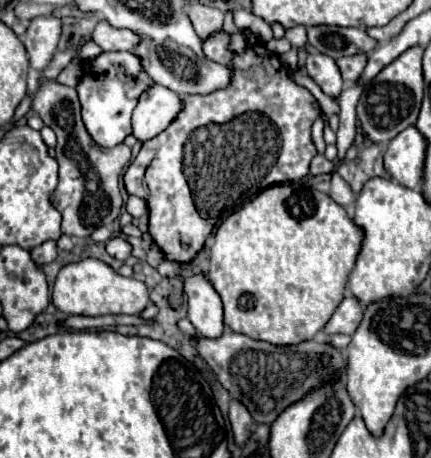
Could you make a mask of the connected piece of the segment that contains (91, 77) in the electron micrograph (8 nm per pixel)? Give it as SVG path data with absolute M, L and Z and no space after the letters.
M103 52L87 64L87 74L77 84L77 92L83 106L83 122L99 146L113 148L131 134L131 112L147 88L149 76L141 70L139 58L131 52Z

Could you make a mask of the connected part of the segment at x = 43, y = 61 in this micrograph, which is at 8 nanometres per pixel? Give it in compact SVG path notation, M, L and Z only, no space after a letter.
M55 14L37 16L29 22L23 34L23 44L29 54L29 62L37 72L43 72L51 62L61 36L61 20Z

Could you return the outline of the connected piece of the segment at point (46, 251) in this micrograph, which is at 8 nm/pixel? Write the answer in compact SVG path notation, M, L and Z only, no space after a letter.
M47 240L41 246L37 246L35 250L31 250L31 254L37 264L49 264L57 258L57 244L53 240Z

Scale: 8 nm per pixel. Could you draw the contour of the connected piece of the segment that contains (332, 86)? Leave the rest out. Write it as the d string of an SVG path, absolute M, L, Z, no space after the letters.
M311 52L307 56L307 74L321 86L321 90L331 96L337 98L343 90L343 78L339 72L339 66L335 64L335 60L331 56L323 56L321 52Z

